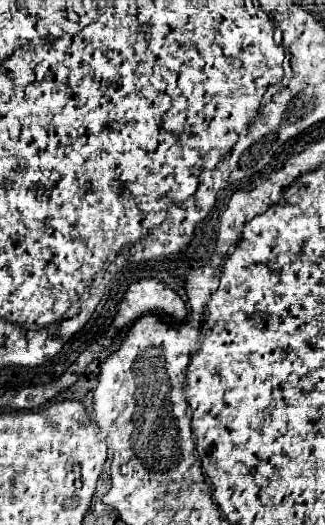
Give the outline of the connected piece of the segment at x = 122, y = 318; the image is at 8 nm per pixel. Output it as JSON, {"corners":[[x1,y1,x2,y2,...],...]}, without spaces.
{"corners":[[153,277,139,279,127,287,125,295,117,303,117,313,113,317,113,323,107,327,107,333,123,329,127,323,137,321,141,315,151,311,165,311,169,317,177,321,185,319,187,315,183,299,173,289,169,289,167,285]]}

